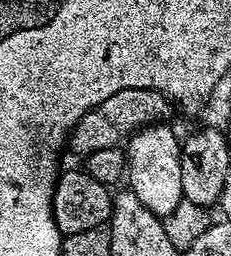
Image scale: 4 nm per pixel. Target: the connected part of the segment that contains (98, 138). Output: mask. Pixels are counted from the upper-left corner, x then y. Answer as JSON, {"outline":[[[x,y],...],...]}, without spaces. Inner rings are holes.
{"outline":[[[119,90],[112,98],[104,98],[100,106],[92,106],[74,123],[68,137],[69,151],[74,151],[79,158],[95,154],[96,150],[106,150],[108,147],[119,147],[129,141],[134,133],[147,128],[150,124],[161,124],[169,121],[171,101],[162,92],[156,90]]]}

